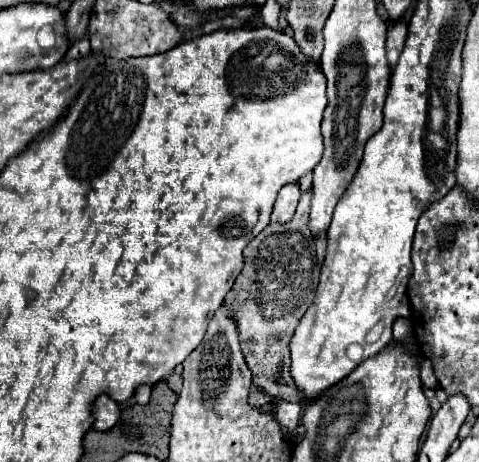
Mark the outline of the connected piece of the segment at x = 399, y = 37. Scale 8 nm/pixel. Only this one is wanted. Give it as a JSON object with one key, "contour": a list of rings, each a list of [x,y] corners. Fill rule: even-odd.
{"contour":[[[394,22],[394,24],[390,24],[388,40],[386,40],[386,52],[388,52],[388,64],[390,64],[390,70],[396,68],[398,58],[400,58],[400,54],[402,54],[402,50],[404,50],[406,32],[408,32],[408,26],[406,26],[404,22]]]}

